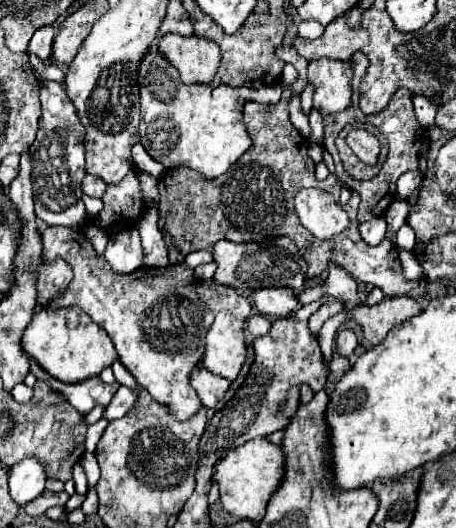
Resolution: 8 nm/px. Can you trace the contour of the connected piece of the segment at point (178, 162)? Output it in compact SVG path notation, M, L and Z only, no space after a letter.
M150 51L140 65L138 73L140 81L140 111L142 111L142 125L140 125L140 143L144 149L166 169L176 167L190 167L198 173L202 173L208 179L214 179L228 171L228 167L250 149L252 141L246 131L246 125L242 121L242 109L248 101L256 103L278 103L282 95L280 85L264 85L264 87L210 87L210 85L186 85L180 81L178 71L174 65L170 65L158 51Z

